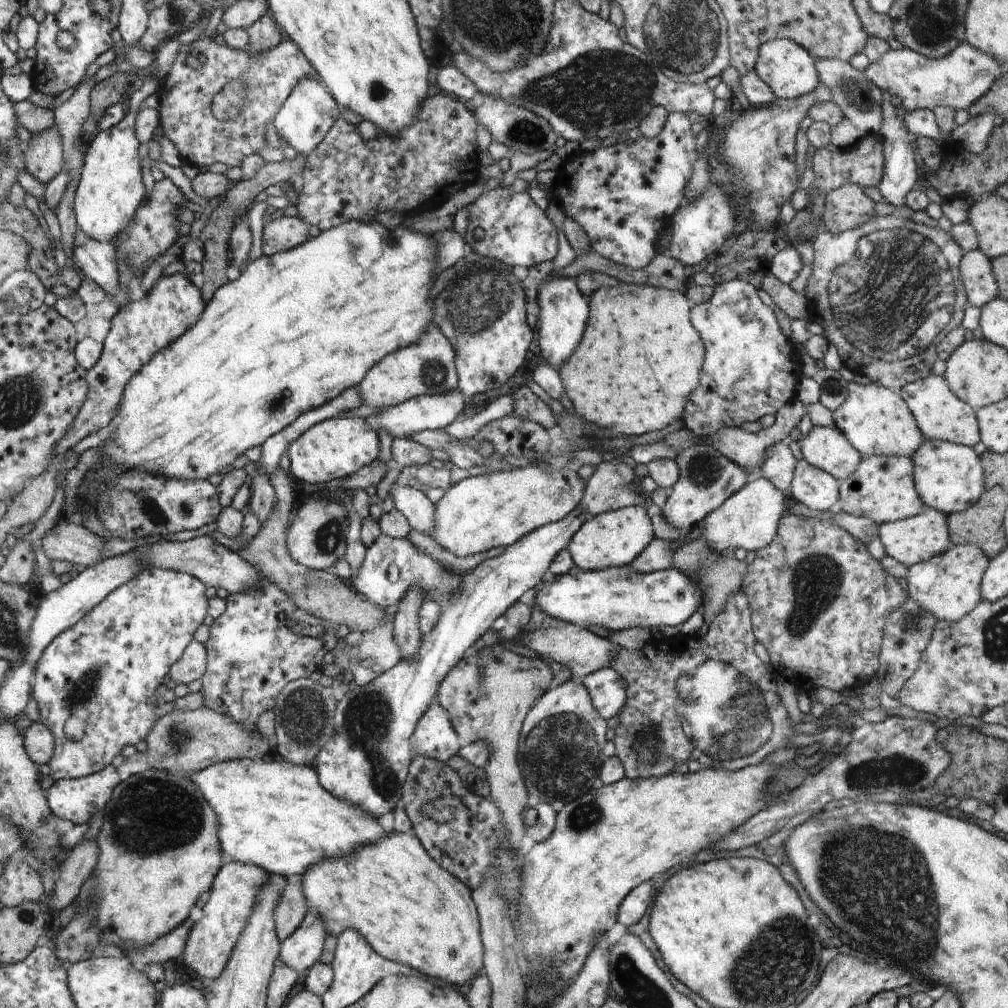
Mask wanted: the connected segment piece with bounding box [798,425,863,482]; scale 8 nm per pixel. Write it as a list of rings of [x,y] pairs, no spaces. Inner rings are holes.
[[[815,426],[799,441],[803,458],[808,464],[831,474],[841,482],[846,480],[863,459],[840,429]]]

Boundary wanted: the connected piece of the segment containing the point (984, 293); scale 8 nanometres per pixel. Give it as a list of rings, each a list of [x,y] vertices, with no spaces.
[[[980,249],[964,252],[959,271],[968,304],[981,309],[987,302],[999,296],[991,260]]]

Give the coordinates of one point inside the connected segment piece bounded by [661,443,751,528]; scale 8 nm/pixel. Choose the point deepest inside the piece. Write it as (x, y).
(706, 479)

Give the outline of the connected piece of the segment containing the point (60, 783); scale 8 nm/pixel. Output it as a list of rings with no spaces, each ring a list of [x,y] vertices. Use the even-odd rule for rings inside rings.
[[[113,765],[85,777],[52,781],[48,788],[48,806],[62,820],[73,822],[74,825],[84,824],[107,806],[115,788],[119,785],[118,782],[120,778]]]

